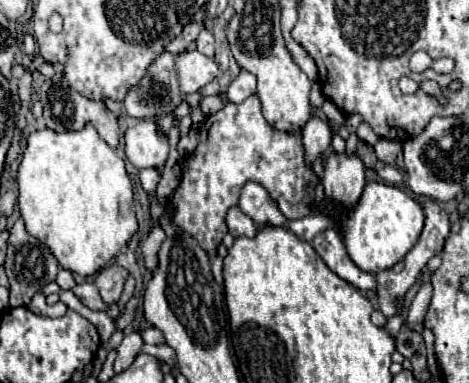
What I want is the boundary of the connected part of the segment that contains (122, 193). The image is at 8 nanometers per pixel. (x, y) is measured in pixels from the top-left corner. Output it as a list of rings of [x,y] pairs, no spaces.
[[[86,125],[82,131],[56,133],[40,129],[30,133],[28,147],[24,151],[18,169],[18,207],[26,223],[26,231],[40,243],[50,247],[62,269],[68,269],[80,277],[96,275],[102,267],[108,267],[120,249],[138,231],[132,199],[132,181],[124,169],[124,161],[116,155],[104,139],[98,137],[96,129]]]

